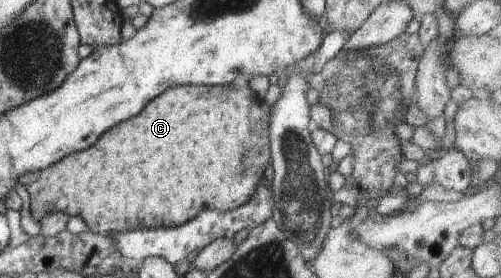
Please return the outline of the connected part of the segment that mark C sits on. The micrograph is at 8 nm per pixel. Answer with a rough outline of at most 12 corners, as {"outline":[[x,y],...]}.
{"outline":[[168,88],[18,182],[31,217],[174,228],[256,195],[272,106]]}

